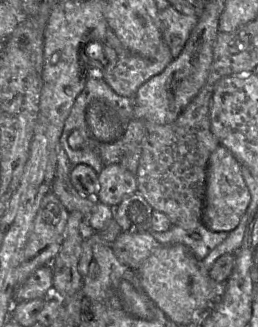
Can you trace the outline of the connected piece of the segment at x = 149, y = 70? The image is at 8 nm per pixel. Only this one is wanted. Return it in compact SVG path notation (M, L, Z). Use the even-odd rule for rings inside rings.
M109 27L106 42L116 50L118 61L112 69L105 68L103 79L117 94L124 97L133 98L141 85L160 74L174 59L164 40L155 59L146 59L129 51Z

